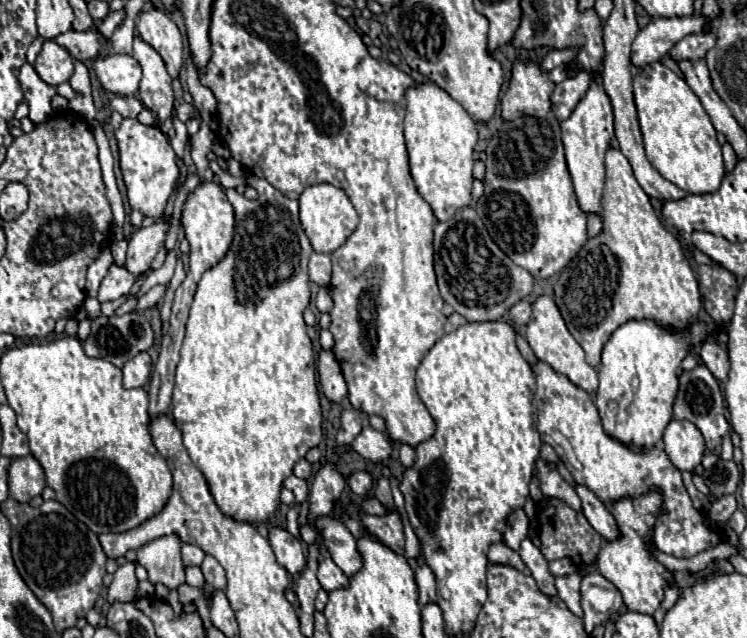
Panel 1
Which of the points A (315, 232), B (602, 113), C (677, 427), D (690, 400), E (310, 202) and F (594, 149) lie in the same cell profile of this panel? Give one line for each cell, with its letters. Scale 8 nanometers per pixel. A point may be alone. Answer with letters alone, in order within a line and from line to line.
A E
B F
C
D

